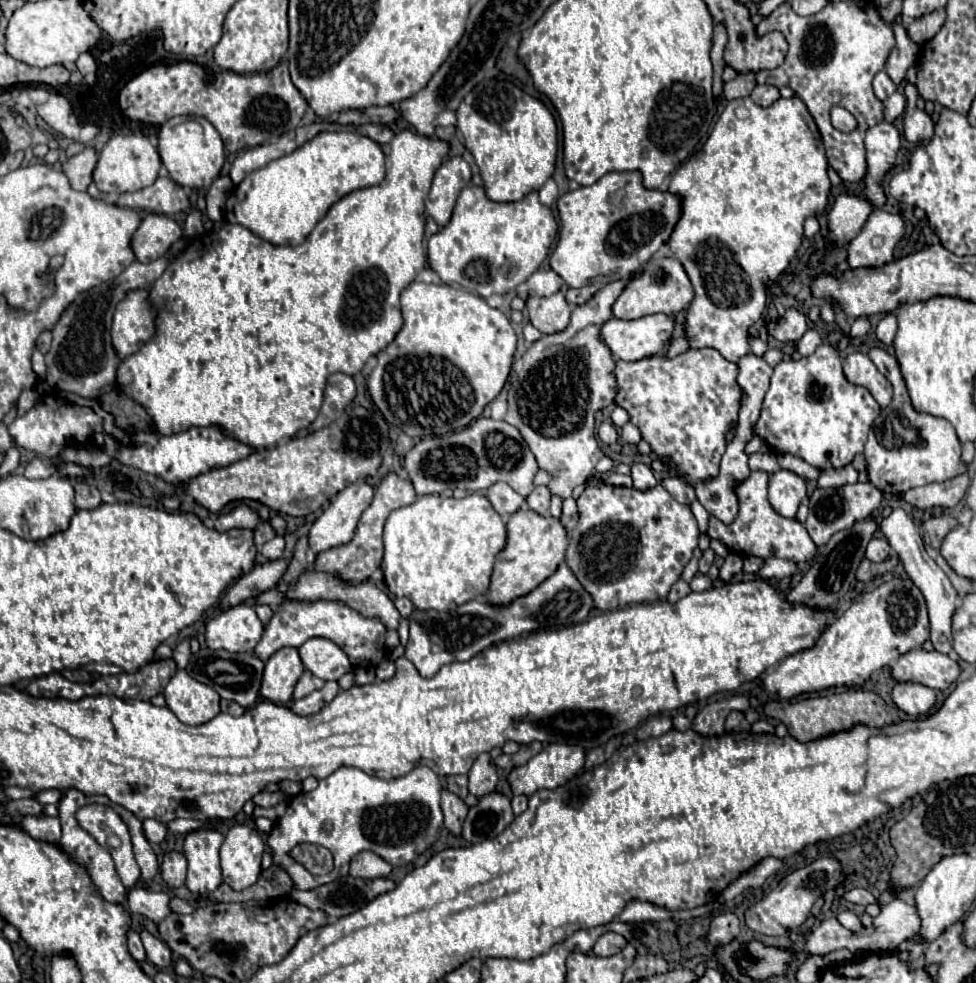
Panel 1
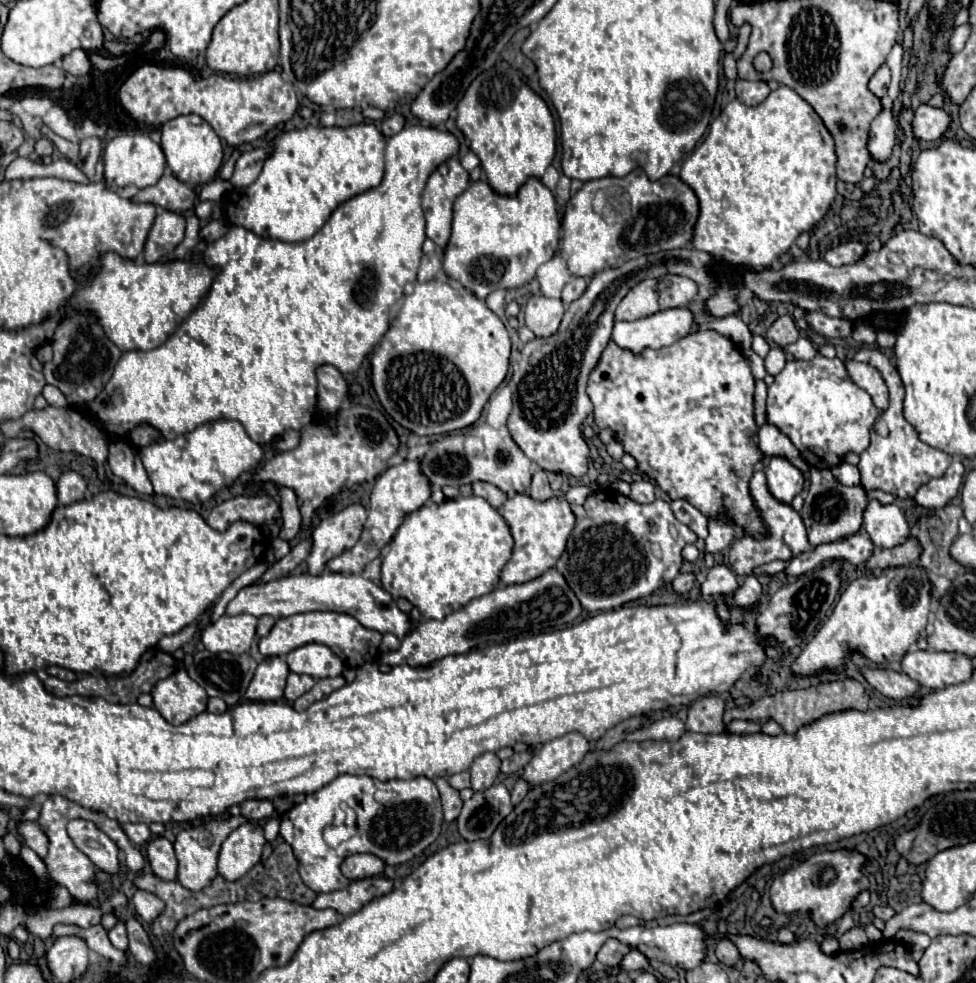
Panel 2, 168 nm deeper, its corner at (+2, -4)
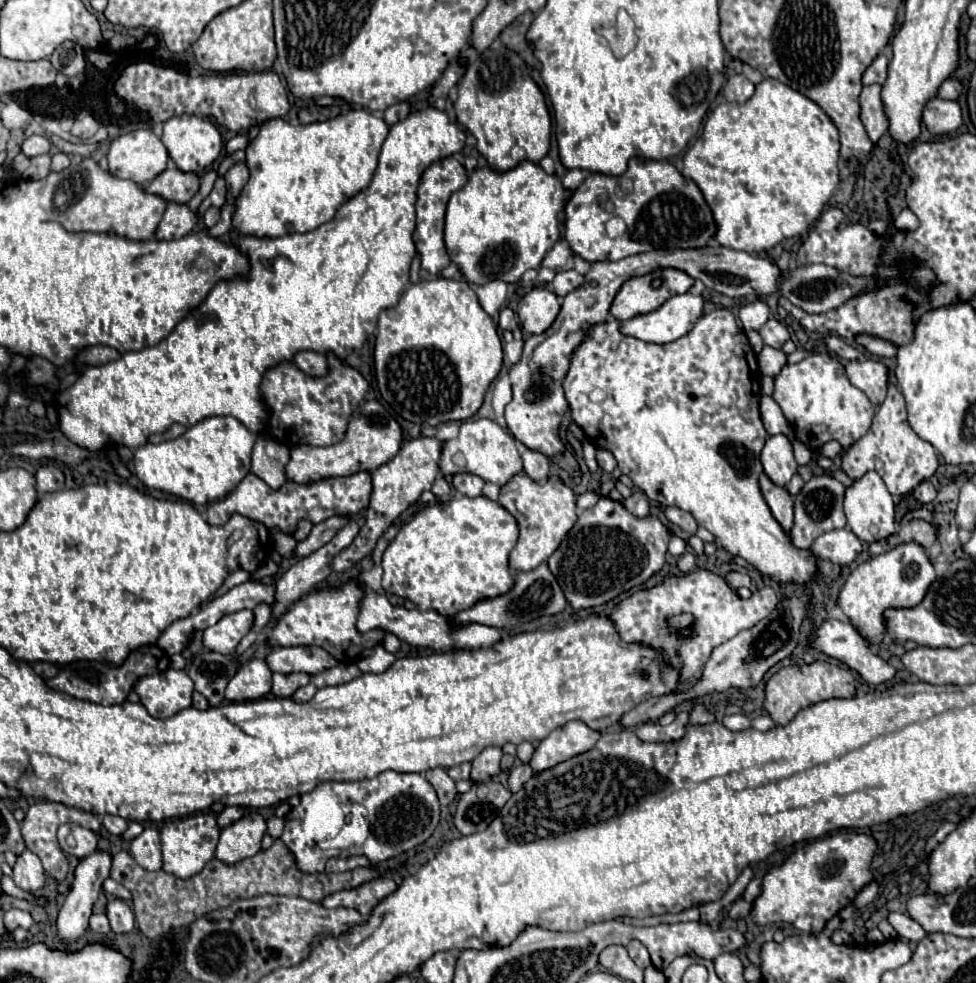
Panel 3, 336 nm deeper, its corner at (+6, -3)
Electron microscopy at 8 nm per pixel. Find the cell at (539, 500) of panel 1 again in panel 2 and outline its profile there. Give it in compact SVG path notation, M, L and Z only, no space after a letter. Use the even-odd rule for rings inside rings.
M536 468L534 476L532 476L532 486L530 486L528 494L534 500L540 500L540 502L544 502L544 500L548 500L552 496L552 488L548 484L548 476L546 476L546 472L542 468Z

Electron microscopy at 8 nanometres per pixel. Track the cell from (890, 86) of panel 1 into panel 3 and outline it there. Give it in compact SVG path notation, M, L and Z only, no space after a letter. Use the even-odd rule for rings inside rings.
M882 53L874 59L874 63L866 69L864 77L862 77L862 83L864 85L874 85L874 83L884 83L888 77L888 57Z

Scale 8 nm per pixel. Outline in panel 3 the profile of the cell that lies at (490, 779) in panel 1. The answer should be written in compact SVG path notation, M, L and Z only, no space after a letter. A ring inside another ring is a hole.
M486 747L474 761L472 761L472 781L480 783L500 773L500 747Z

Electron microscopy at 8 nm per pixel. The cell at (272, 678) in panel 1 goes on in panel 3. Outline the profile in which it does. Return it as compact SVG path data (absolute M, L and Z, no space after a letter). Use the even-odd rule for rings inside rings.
M252 659L240 667L226 687L226 699L248 701L266 697L272 689L272 671L264 659Z

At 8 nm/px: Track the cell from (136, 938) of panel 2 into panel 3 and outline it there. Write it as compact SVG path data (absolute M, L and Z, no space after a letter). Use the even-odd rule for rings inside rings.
M112 899L108 903L108 907L106 907L106 915L110 919L112 933L124 935L124 933L130 933L134 929L134 913L132 913L132 907L128 903L124 903L122 899Z

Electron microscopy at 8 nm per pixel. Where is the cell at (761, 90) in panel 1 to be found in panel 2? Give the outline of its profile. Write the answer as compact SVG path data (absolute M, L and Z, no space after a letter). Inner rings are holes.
M736 80L736 98L746 104L746 106L758 106L768 94L770 94L770 88L766 82L752 82L752 80Z

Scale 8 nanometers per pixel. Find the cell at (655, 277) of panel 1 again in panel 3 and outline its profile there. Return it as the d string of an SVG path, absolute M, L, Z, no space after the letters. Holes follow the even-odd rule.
M658 269L642 277L632 277L618 291L610 307L610 315L618 321L626 321L636 315L650 313L670 297L688 293L692 285L694 279L676 269Z

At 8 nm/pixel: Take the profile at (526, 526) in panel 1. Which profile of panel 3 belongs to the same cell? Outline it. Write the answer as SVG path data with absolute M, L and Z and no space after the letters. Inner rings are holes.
M516 475L500 489L500 505L516 517L520 527L518 543L510 553L510 567L514 571L532 571L546 563L576 523L576 497L572 489L556 477L540 485L526 475Z

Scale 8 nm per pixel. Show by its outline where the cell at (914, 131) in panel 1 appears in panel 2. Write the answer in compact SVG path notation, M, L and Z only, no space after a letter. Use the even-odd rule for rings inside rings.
M920 104L914 112L912 130L914 130L914 136L920 140L938 140L944 136L950 122L952 122L952 116L946 110Z

